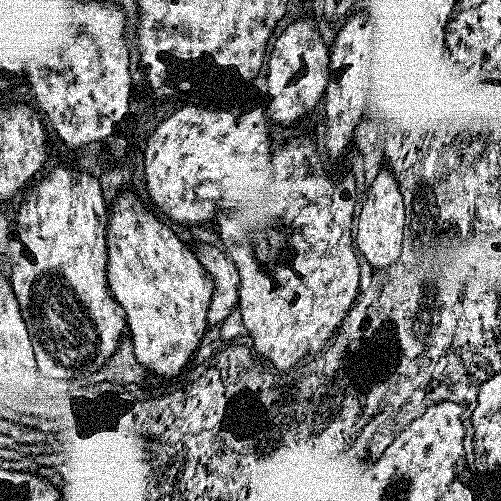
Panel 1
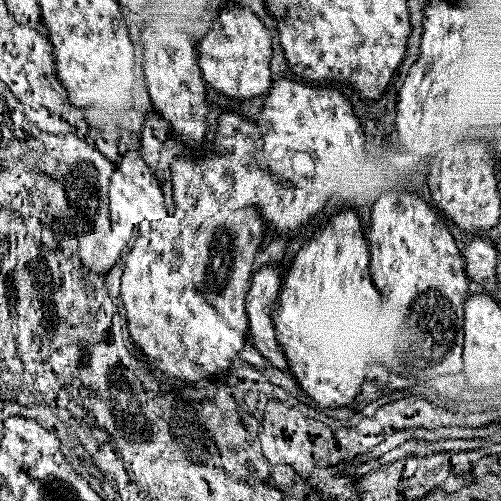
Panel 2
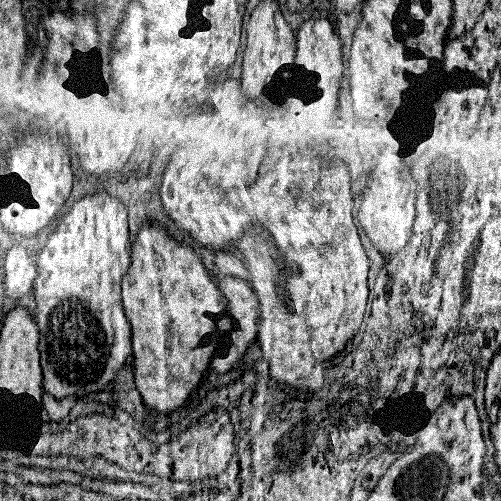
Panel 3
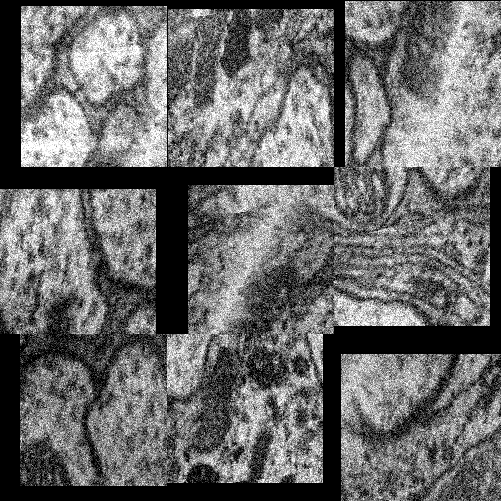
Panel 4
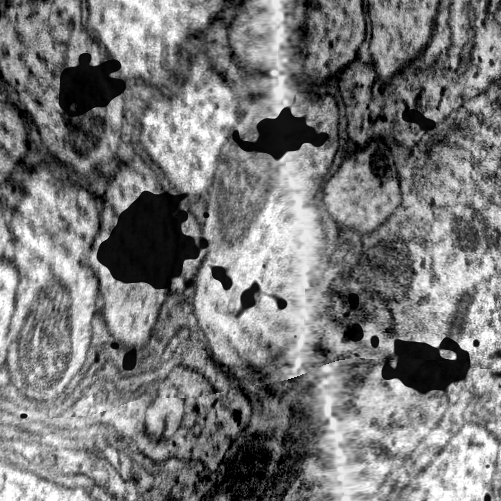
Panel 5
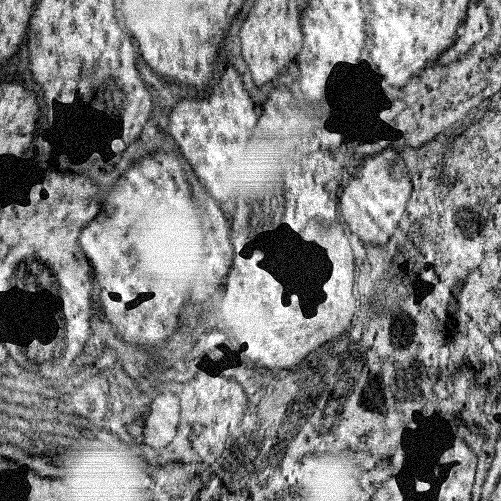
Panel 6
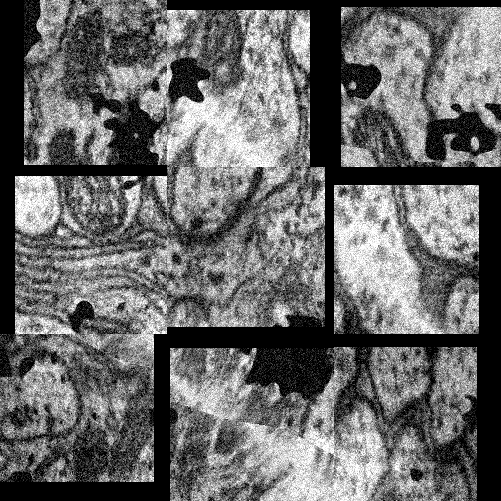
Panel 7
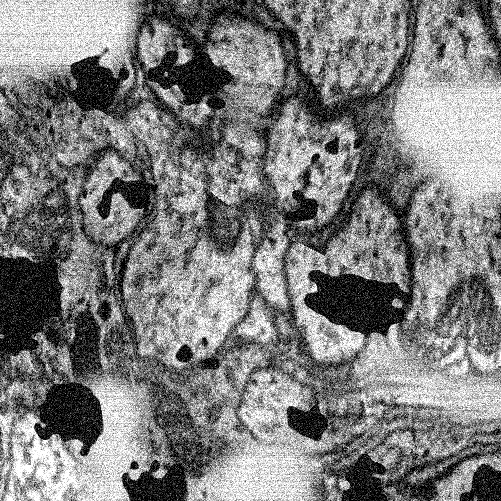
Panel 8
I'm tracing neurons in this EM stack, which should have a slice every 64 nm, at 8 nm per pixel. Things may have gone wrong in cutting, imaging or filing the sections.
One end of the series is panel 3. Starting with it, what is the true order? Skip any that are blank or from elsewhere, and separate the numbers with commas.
3, 2, 1, 8, 7, 4, 6, 5

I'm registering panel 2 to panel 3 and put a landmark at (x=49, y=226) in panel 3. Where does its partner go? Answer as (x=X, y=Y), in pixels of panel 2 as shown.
(x=448, y=225)

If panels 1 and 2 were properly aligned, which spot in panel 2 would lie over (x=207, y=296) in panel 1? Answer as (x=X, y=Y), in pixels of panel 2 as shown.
(x=285, y=325)

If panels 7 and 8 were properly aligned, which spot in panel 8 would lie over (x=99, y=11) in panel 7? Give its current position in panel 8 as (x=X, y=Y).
(x=51, y=195)

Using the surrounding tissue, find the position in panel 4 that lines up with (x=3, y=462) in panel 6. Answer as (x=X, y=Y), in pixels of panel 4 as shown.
(x=340, y=283)

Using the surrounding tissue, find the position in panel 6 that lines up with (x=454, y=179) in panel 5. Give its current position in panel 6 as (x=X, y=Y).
(x=467, y=168)

